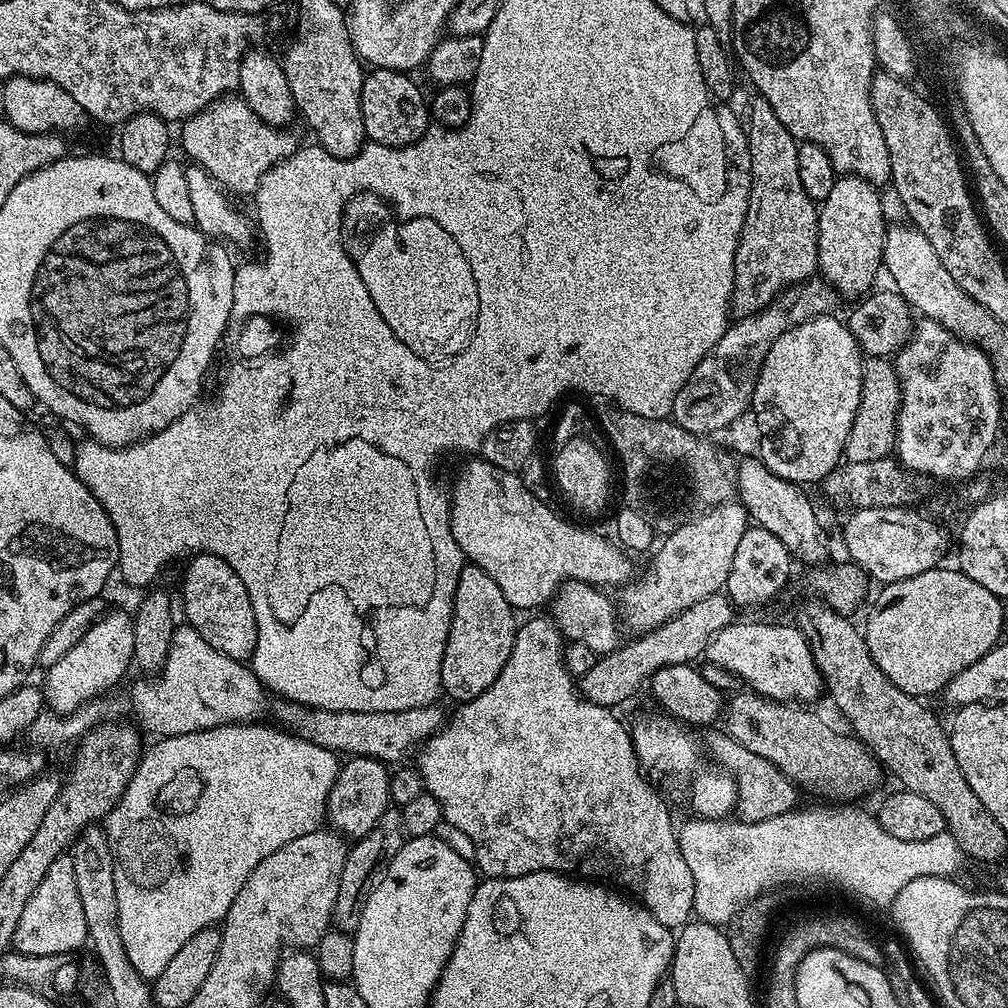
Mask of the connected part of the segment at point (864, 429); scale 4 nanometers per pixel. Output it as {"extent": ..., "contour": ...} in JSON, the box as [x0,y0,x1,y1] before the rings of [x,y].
{"extent":[843,356,900,463],"contour":[[[869,356],[862,370],[862,394],[858,410],[854,414],[854,426],[850,426],[850,438],[846,438],[843,459],[847,463],[874,462],[883,456],[892,456],[896,447],[896,421],[900,419],[900,379],[893,361]]]}

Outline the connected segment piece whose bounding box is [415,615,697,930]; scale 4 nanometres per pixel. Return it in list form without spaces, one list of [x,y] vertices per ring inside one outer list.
[[[547,615],[536,616],[525,624],[523,621],[517,627],[514,646],[510,650],[510,658],[506,658],[506,666],[502,666],[502,674],[498,674],[498,678],[487,690],[478,694],[478,698],[461,703],[457,707],[460,709],[453,716],[451,713],[419,749],[415,760],[420,767],[423,791],[429,792],[438,802],[443,823],[458,826],[458,830],[464,831],[473,840],[476,851],[474,864],[485,877],[509,880],[531,872],[559,872],[576,878],[595,878],[631,894],[650,914],[654,914],[654,918],[658,918],[658,922],[662,922],[662,926],[679,930],[693,919],[697,902],[694,898],[694,874],[690,874],[690,866],[686,866],[686,858],[682,858],[677,825],[672,825],[667,806],[660,801],[659,794],[652,789],[653,781],[640,767],[636,748],[632,745],[632,734],[626,724],[624,728],[613,709],[598,706],[580,695],[577,681],[568,672],[564,661],[565,647],[564,637]]]

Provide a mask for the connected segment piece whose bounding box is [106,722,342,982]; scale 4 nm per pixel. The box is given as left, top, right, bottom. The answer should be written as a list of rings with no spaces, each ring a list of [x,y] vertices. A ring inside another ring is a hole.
[[[245,722],[242,724],[223,724],[205,732],[166,736],[155,741],[152,749],[145,751],[140,757],[134,778],[130,778],[130,786],[122,794],[118,806],[108,815],[106,831],[108,844],[112,848],[112,856],[116,859],[114,866],[114,886],[118,889],[118,918],[122,946],[126,946],[126,954],[145,980],[154,982],[166,970],[174,954],[178,954],[190,938],[198,931],[212,925],[219,925],[227,916],[234,898],[238,898],[238,890],[246,882],[246,878],[262,862],[262,858],[270,858],[274,850],[282,850],[286,842],[294,842],[294,838],[302,838],[302,834],[321,831],[328,815],[328,795],[342,767],[337,753],[326,748],[319,748],[301,736],[292,735],[283,727],[271,728],[265,722]]]

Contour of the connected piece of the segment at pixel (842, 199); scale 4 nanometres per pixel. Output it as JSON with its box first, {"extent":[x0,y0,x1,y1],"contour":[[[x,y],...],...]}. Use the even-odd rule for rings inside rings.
{"extent":[818,175,886,297],"contour":[[[837,175],[830,195],[819,205],[818,211],[818,272],[825,284],[835,290],[841,297],[863,297],[873,291],[872,283],[876,275],[881,275],[884,259],[884,233],[886,219],[882,214],[880,195],[877,185],[862,179],[861,176]]]}

